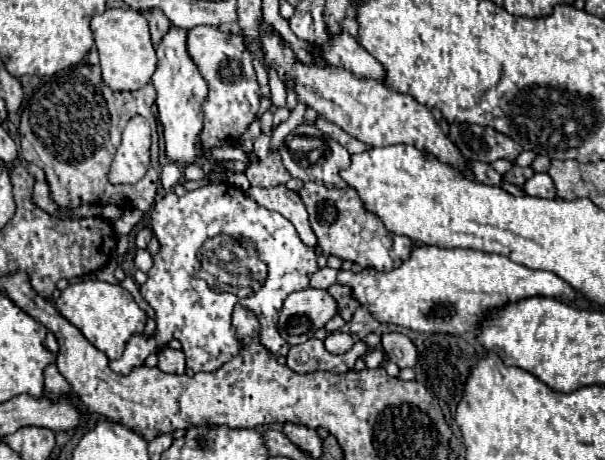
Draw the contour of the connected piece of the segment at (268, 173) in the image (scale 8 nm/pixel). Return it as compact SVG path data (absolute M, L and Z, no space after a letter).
M271 151L267 155L267 159L263 161L253 161L251 165L247 165L245 175L249 179L251 185L257 187L275 187L275 185L285 185L291 175L287 173L287 169L283 169L279 151Z

